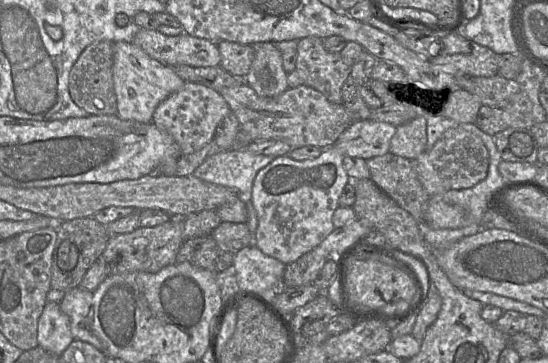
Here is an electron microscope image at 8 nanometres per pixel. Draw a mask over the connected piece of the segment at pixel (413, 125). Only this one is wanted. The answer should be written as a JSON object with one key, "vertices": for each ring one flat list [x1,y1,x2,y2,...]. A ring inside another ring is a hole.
{"vertices":[[416,117,400,126,396,126,396,132,390,142,389,152,415,160,427,149,427,122,425,117]]}

